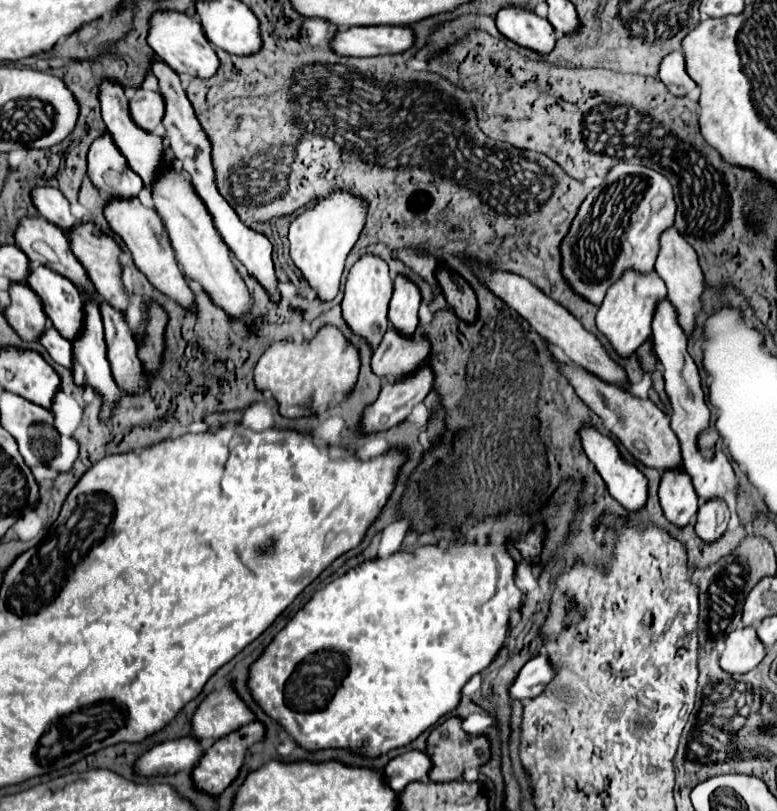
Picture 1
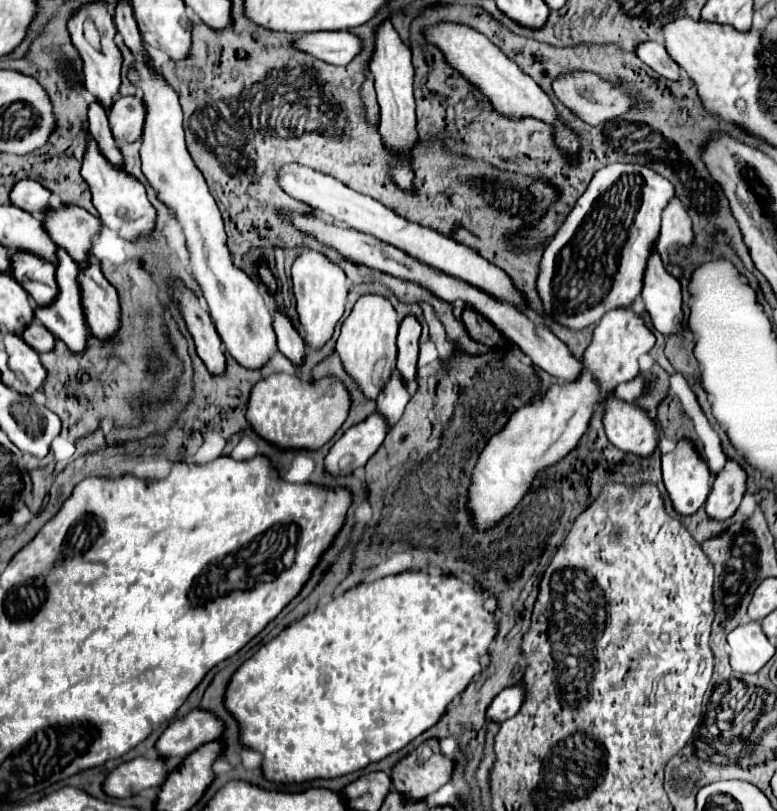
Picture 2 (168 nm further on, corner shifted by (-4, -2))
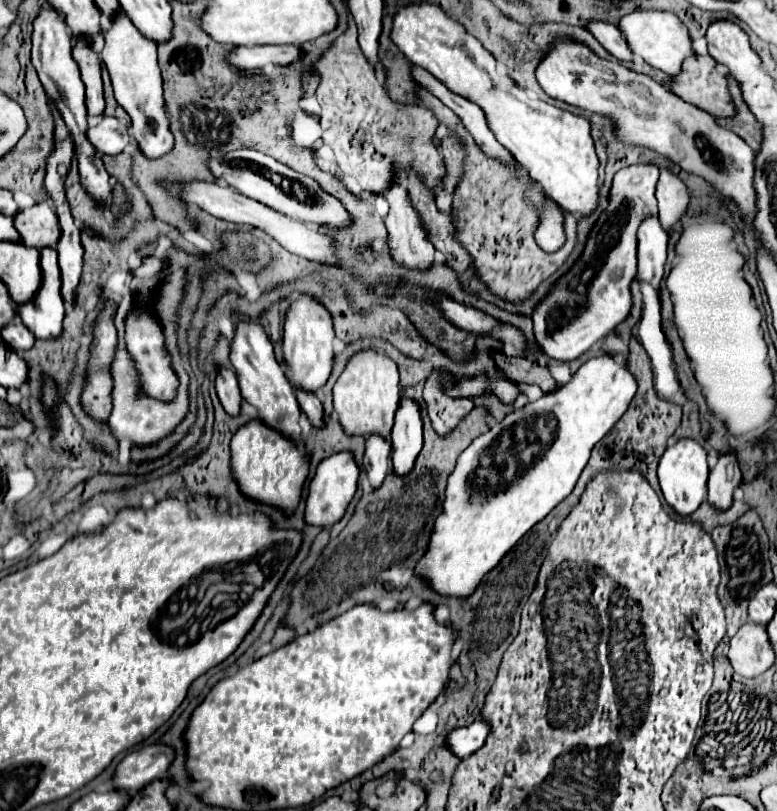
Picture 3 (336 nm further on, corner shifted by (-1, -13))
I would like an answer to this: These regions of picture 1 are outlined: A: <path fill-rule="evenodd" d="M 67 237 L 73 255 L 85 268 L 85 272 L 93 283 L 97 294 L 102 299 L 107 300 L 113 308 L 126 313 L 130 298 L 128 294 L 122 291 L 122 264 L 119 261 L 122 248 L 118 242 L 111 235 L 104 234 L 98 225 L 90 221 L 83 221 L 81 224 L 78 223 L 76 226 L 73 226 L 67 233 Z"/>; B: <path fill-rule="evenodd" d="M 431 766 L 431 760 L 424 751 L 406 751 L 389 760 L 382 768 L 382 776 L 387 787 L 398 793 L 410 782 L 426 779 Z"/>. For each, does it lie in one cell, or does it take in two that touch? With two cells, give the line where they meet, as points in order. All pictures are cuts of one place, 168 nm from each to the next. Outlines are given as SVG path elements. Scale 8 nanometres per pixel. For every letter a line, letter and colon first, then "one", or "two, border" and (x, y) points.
A: one
B: one

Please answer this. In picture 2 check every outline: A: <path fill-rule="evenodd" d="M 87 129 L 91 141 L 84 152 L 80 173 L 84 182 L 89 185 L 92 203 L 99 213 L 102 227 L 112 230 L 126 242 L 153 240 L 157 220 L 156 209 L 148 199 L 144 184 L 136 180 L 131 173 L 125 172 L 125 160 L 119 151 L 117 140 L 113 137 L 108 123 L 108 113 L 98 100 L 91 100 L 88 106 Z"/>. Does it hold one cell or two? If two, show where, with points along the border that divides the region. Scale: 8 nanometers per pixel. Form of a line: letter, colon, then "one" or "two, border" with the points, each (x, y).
A: two, border (91, 140), (96, 144), (100, 153), (113, 166), (124, 172)

